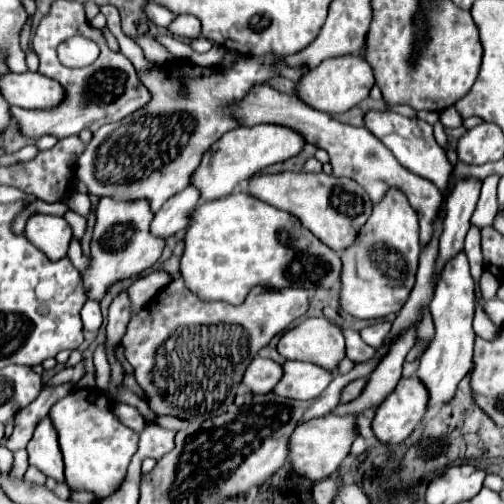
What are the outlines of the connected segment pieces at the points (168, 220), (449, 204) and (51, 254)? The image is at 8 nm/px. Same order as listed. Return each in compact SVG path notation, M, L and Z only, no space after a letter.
M188 185L184 191L174 195L174 199L168 199L162 209L154 215L150 233L160 239L168 239L170 235L186 229L188 215L194 211L194 207L200 201L200 193L194 191L192 185Z
M458 179L446 199L446 215L442 221L442 235L438 239L438 257L434 267L434 285L438 283L446 263L464 249L464 237L470 229L470 217L474 213L478 195L478 179Z
M38 213L28 219L24 235L50 261L60 261L68 255L68 243L72 237L72 229L64 217Z

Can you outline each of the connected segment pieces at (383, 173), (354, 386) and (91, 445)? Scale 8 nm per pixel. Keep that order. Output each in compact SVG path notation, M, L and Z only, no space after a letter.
M254 85L248 95L244 95L238 101L232 101L228 105L228 115L234 117L240 127L254 127L262 123L290 127L292 131L302 135L306 143L312 143L328 151L330 165L334 167L334 175L336 177L344 175L344 177L354 179L358 185L364 187L370 199L374 199L374 195L384 195L388 187L400 187L406 193L412 209L420 217L420 245L426 247L428 239L434 237L434 221L442 211L444 197L428 179L418 179L416 175L410 175L410 171L406 171L394 159L394 155L366 127L352 127L352 125L340 123L334 117L308 107L298 97L278 93L268 85Z
M356 379L356 381L348 383L348 385L342 389L342 395L340 395L342 403L350 403L352 399L356 399L356 397L362 393L364 385L366 385L366 379Z
M76 389L50 409L50 419L58 431L58 443L66 465L66 483L74 489L88 489L98 499L116 491L122 483L128 463L138 449L138 433L124 427L112 413L110 399L98 389Z

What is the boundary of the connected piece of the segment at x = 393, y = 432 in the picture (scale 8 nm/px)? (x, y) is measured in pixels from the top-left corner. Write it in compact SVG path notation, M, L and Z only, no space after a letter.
M400 379L394 391L380 403L372 421L376 439L384 445L402 443L420 423L426 411L426 387L416 379Z

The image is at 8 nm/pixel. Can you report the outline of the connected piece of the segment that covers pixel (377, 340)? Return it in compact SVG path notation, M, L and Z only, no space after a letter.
M382 321L382 323L376 323L376 325L364 327L360 331L360 337L362 337L362 341L366 341L372 347L384 347L388 333L390 333L390 321Z

